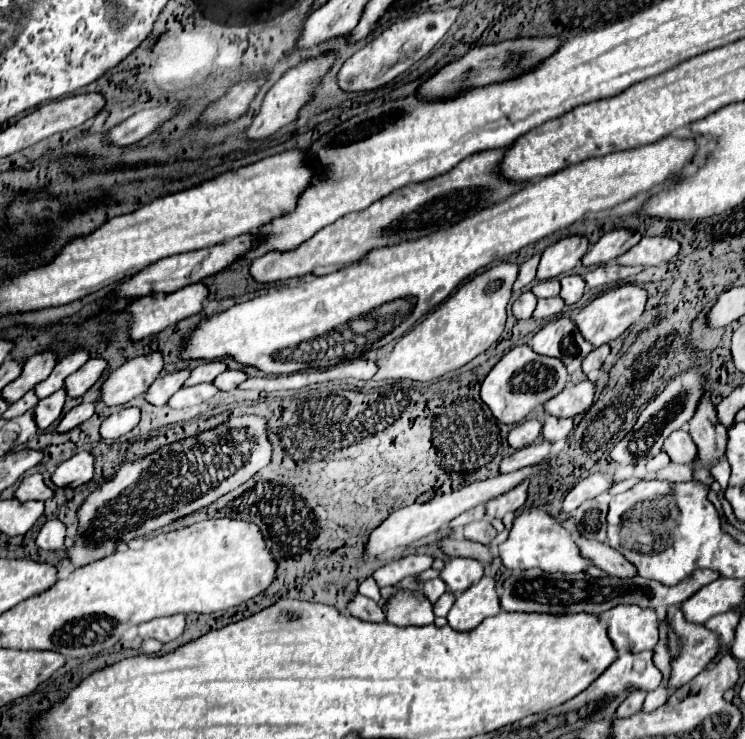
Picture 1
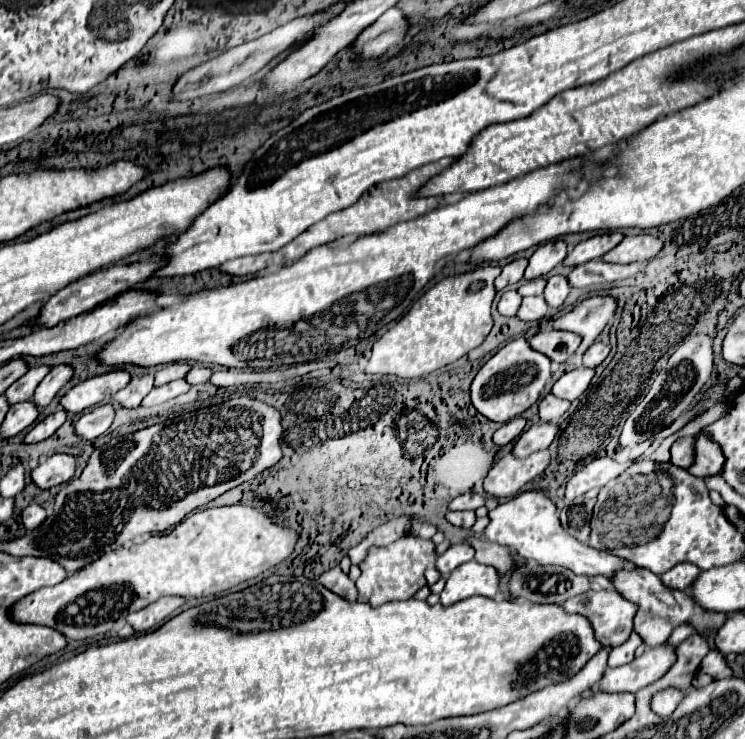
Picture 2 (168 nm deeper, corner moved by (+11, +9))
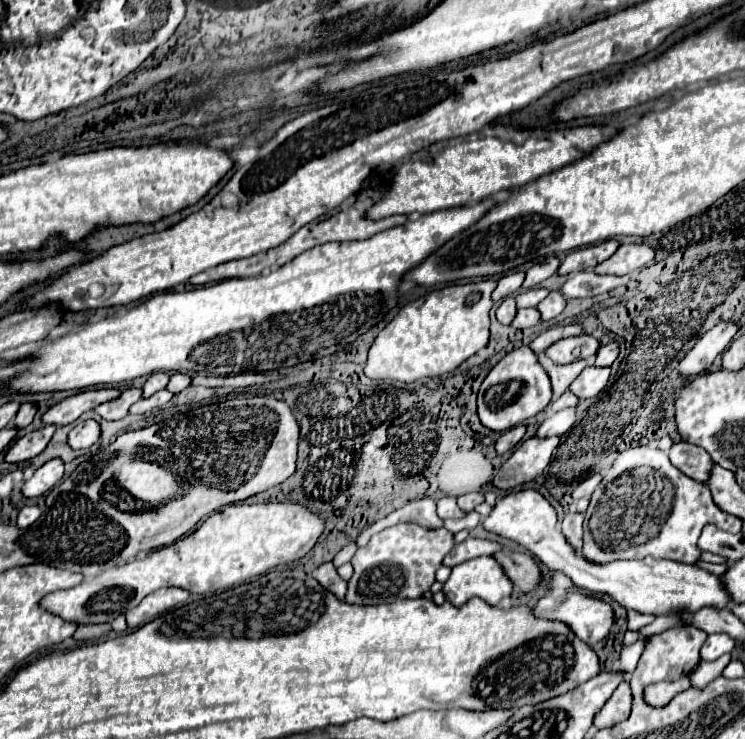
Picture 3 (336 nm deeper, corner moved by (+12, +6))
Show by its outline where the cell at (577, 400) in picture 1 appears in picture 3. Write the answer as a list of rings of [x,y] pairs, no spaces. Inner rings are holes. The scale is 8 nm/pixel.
[[[588,366],[580,372],[580,376],[570,384],[570,392],[576,394],[580,400],[584,398],[592,398],[596,396],[608,382],[610,376],[610,368],[596,368],[596,366]]]

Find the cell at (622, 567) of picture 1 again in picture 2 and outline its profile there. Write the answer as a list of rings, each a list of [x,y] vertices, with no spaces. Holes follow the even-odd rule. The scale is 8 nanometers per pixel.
[[[637,569],[637,571],[629,571],[629,575],[617,575],[617,579],[613,581],[615,589],[631,603],[637,605],[637,615],[633,619],[635,623],[635,631],[643,637],[643,643],[655,647],[661,645],[675,627],[683,625],[683,623],[691,623],[697,633],[707,633],[713,629],[719,629],[725,623],[725,613],[717,613],[711,609],[703,609],[691,593],[687,591],[679,591],[679,589],[669,589],[663,585],[663,581],[647,571],[647,569]]]

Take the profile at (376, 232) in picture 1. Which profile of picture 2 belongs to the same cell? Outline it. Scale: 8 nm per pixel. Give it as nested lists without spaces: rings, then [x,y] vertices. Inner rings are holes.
[[[439,159],[437,163],[427,163],[427,165],[421,165],[413,171],[409,171],[407,175],[403,175],[401,179],[391,179],[391,181],[385,181],[385,183],[379,183],[375,187],[371,187],[369,191],[365,191],[365,195],[361,195],[361,199],[353,205],[353,207],[347,207],[345,211],[337,211],[333,215],[327,215],[325,219],[321,219],[321,223],[315,223],[313,227],[309,227],[309,231],[303,231],[297,239],[293,239],[293,243],[289,243],[289,247],[283,247],[281,251],[275,251],[275,253],[265,253],[265,255],[251,255],[251,257],[245,257],[245,259],[231,259],[229,263],[223,263],[219,267],[219,273],[225,273],[225,275],[239,275],[239,277],[245,277],[245,275],[253,275],[255,271],[261,271],[265,269],[267,265],[283,265],[283,263],[293,263],[297,261],[301,255],[305,255],[305,251],[317,247],[317,245],[325,245],[333,239],[339,239],[339,237],[345,237],[345,235],[369,235],[369,233],[379,233],[379,231],[385,231],[387,227],[391,225],[397,225],[401,221],[411,221],[411,219],[417,219],[421,215],[425,215],[427,211],[435,209],[437,207],[437,199],[435,197],[427,197],[427,199],[413,199],[415,191],[427,183],[431,177],[439,175],[449,163],[453,163],[455,159]]]

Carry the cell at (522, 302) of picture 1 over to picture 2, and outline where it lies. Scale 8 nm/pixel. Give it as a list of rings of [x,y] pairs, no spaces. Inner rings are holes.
[[[511,289],[511,291],[505,291],[505,293],[501,295],[497,309],[499,309],[501,315],[513,317],[513,315],[517,315],[519,305],[521,305],[521,295],[519,295],[515,289]]]

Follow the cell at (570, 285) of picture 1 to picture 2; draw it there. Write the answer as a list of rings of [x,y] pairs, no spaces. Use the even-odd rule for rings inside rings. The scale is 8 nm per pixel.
[[[561,275],[551,277],[547,281],[547,287],[545,287],[545,301],[547,301],[547,305],[553,307],[553,309],[559,309],[565,303],[565,299],[567,299],[569,289],[571,287],[569,287],[565,277],[561,277]]]

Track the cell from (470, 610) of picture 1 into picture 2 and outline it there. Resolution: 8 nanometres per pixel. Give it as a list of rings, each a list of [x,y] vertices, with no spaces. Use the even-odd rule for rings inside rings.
[[[467,561],[465,565],[459,565],[457,571],[451,571],[445,589],[441,591],[441,603],[451,605],[473,595],[495,597],[499,579],[501,577],[493,567],[481,565],[477,561]]]

